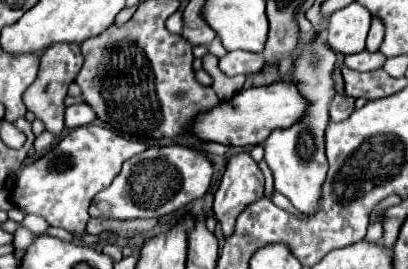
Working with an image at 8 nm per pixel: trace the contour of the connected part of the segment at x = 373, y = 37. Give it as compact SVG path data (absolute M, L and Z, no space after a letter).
M372 16L372 26L370 26L370 32L366 38L366 50L376 52L382 44L382 38L384 38L384 24L378 16Z

